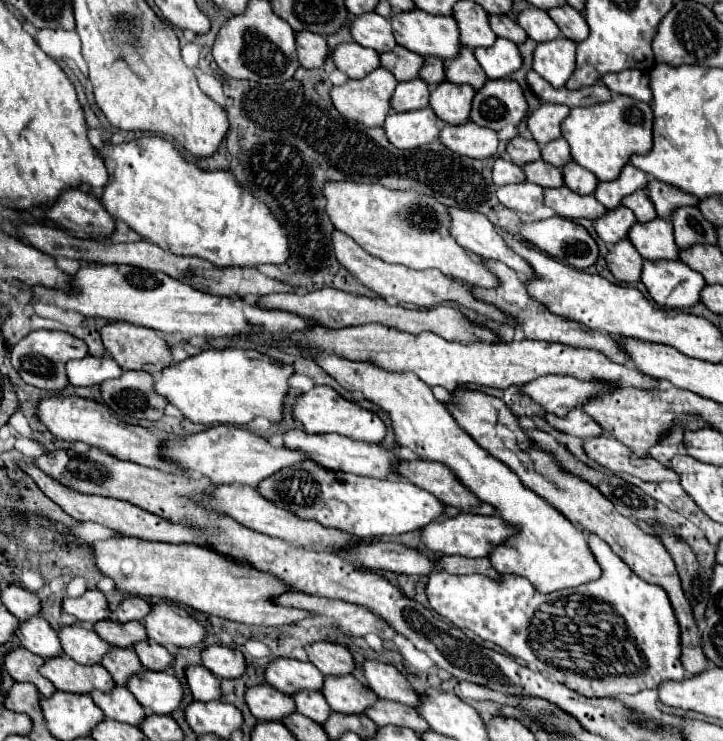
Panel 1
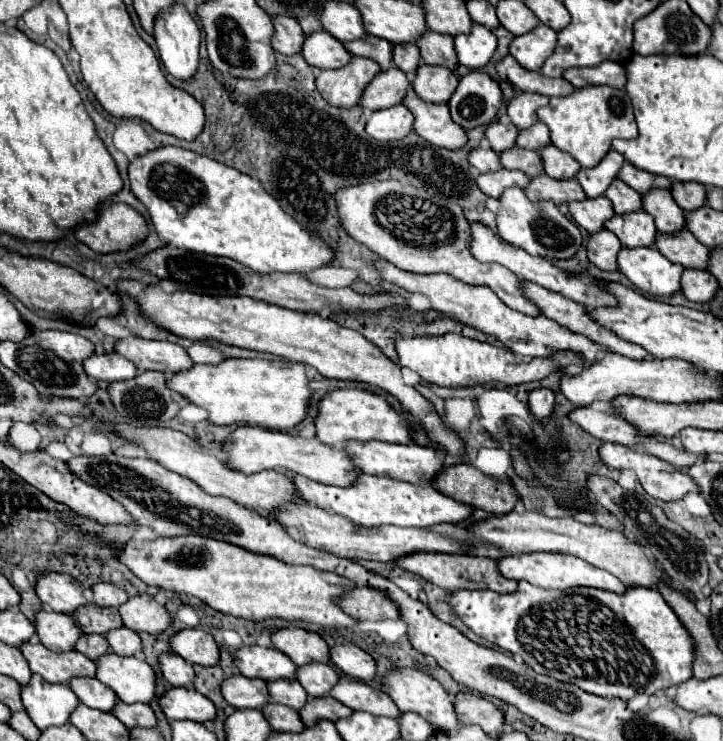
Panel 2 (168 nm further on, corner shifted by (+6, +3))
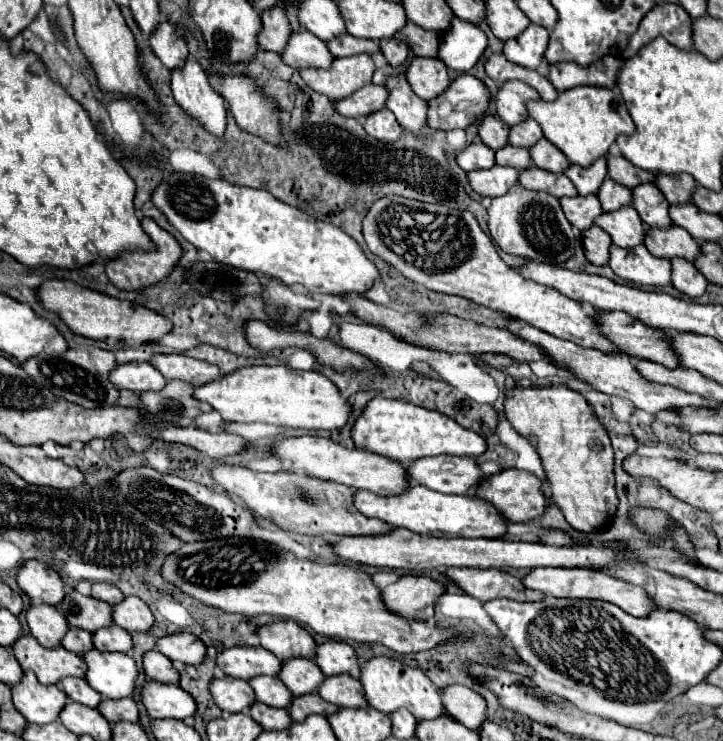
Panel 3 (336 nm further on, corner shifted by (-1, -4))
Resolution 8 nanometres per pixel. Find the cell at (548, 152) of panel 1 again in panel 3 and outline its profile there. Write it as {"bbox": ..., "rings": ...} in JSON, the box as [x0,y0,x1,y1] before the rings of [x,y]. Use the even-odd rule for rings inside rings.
{"bbox":[508,118,542,148],"rings":[[[526,118],[522,124],[510,126],[510,136],[508,142],[512,146],[520,146],[520,148],[530,148],[534,146],[538,140],[542,138],[542,128],[536,124],[536,120]]]}

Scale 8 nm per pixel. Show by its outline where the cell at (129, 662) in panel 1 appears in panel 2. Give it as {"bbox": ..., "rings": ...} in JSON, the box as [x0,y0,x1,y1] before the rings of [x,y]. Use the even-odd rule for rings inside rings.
{"bbox":[75,635,111,661],"rings":[[[81,635],[75,649],[93,661],[97,657],[103,657],[105,653],[111,653],[109,643],[105,643],[105,637],[101,637],[101,635]]]}

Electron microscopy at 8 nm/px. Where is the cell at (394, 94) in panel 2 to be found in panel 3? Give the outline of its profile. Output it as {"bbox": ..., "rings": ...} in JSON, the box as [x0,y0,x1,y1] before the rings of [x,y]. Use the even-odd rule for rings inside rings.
{"bbox":[334,84,388,118],"rings":[[[366,84],[364,88],[356,90],[352,96],[348,96],[340,102],[334,102],[334,108],[342,116],[360,118],[360,116],[368,116],[368,112],[376,112],[376,110],[384,108],[386,98],[388,98],[388,92],[384,86]]]}

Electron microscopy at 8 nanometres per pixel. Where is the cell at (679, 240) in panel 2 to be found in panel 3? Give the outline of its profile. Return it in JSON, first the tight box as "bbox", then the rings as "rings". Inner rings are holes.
{"bbox":[644,224,700,260],"rings":[[[672,224],[670,228],[650,228],[646,226],[646,238],[644,238],[644,246],[648,248],[650,254],[658,256],[658,258],[686,258],[686,260],[694,260],[700,252],[698,242],[684,232],[684,228]]]}

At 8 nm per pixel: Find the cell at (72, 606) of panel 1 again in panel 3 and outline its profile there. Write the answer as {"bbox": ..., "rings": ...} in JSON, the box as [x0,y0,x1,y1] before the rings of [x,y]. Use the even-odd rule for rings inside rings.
{"bbox":[18,560,64,606],"rings":[[[26,560],[18,570],[20,590],[34,602],[58,606],[64,598],[64,584],[48,564],[38,560]]]}

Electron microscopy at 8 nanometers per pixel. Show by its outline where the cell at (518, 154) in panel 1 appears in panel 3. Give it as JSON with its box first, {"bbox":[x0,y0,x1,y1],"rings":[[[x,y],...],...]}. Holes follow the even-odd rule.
{"bbox":[478,116,508,150],"rings":[[[484,116],[478,124],[480,140],[492,150],[498,150],[508,144],[508,130],[508,124],[504,124],[498,116]]]}

